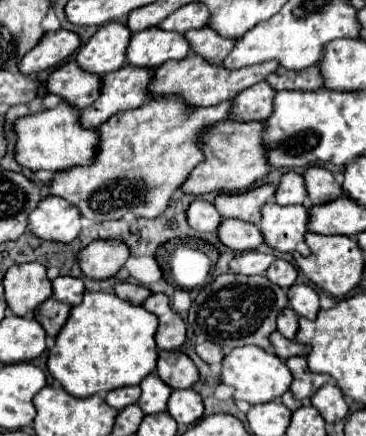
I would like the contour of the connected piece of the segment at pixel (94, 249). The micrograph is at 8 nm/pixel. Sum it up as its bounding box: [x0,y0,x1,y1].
[78,239,130,279]

